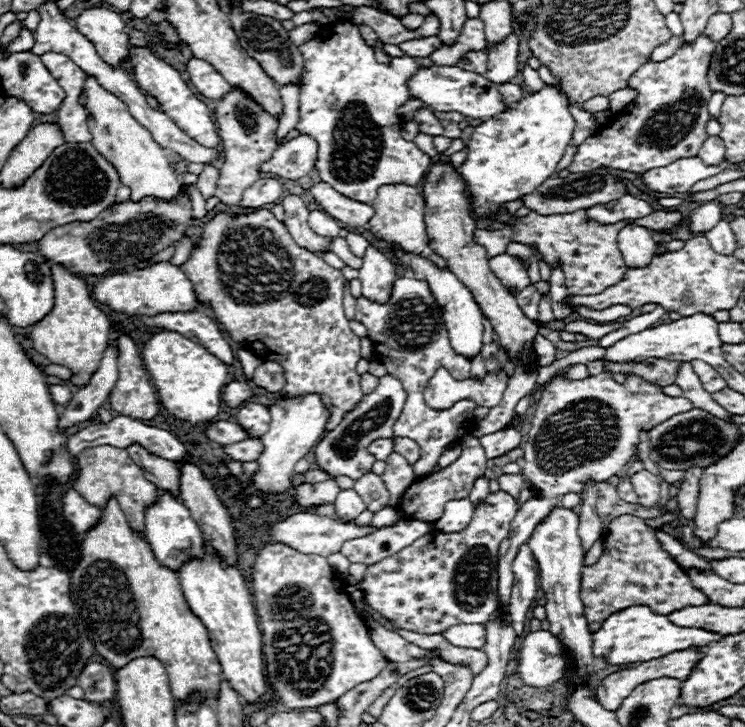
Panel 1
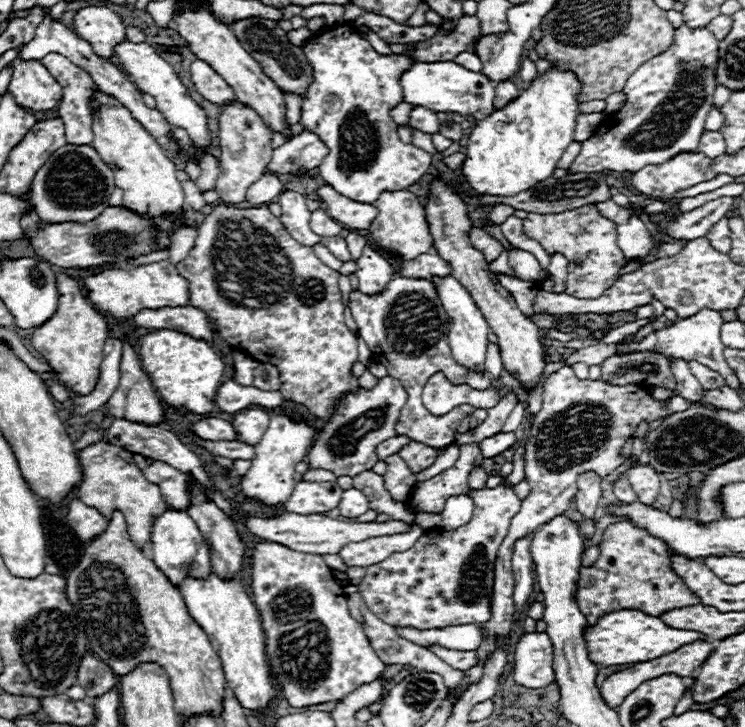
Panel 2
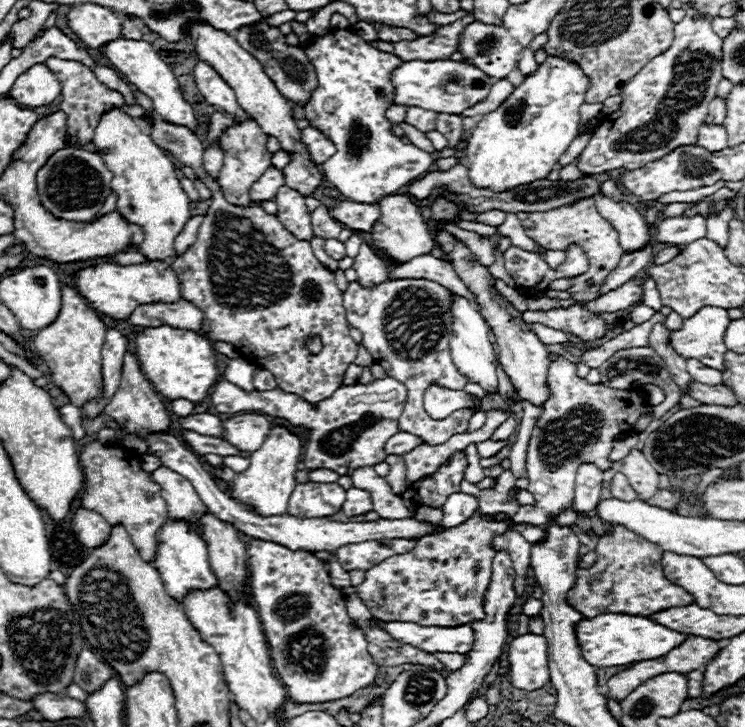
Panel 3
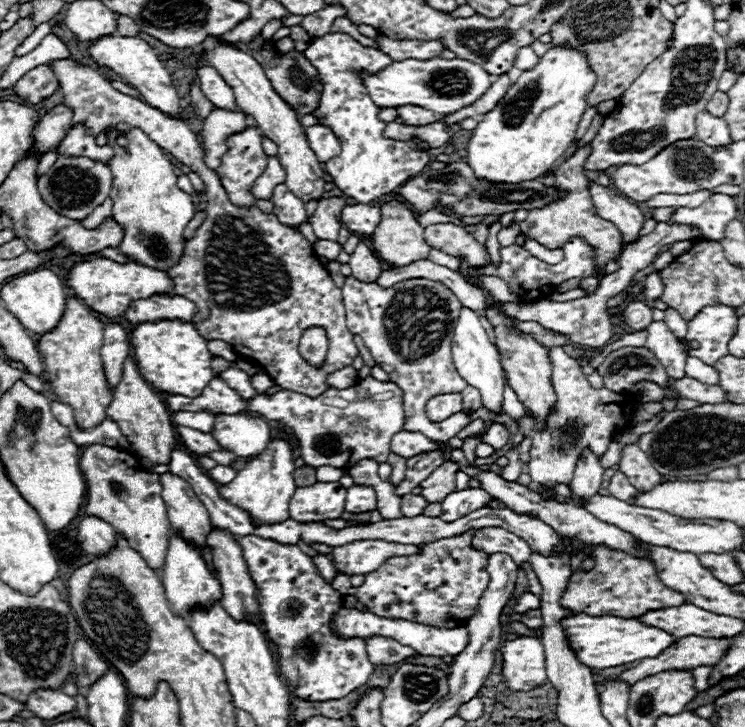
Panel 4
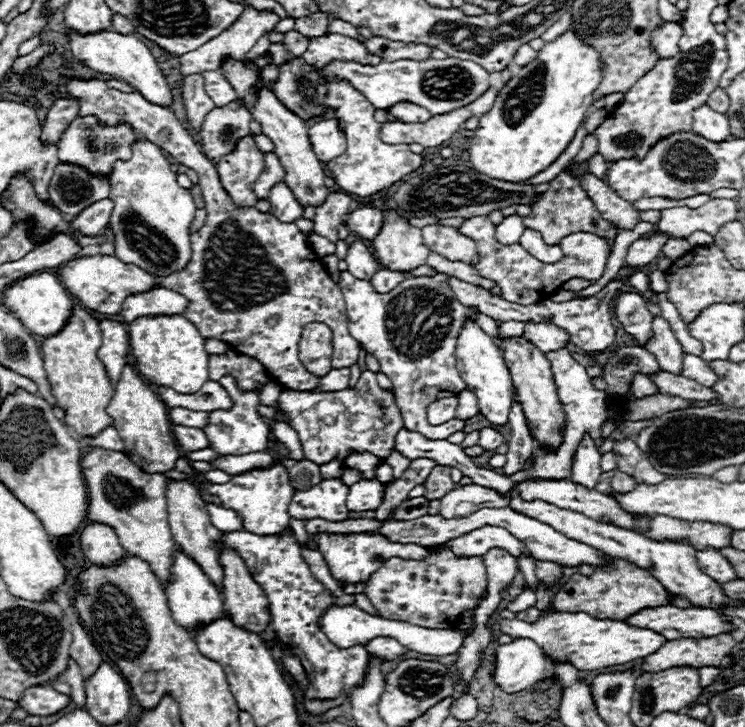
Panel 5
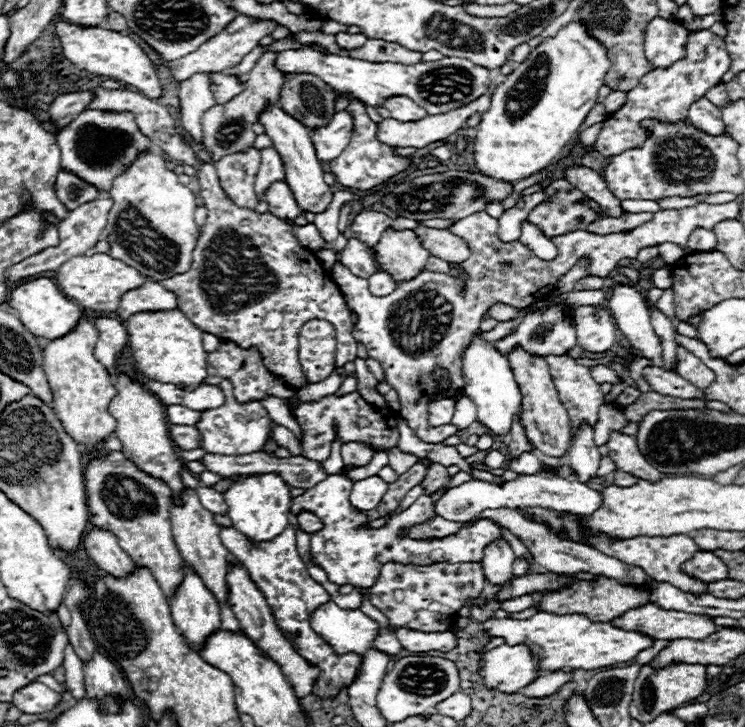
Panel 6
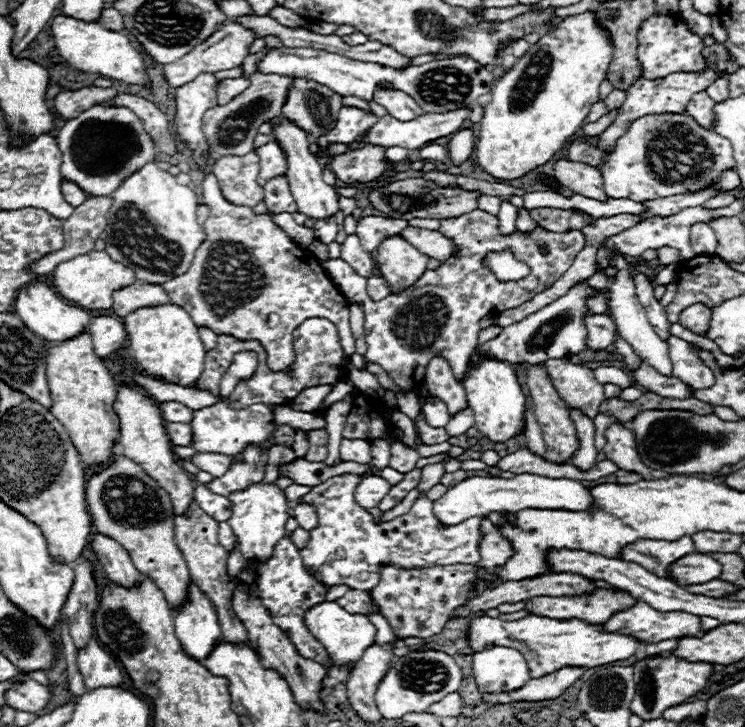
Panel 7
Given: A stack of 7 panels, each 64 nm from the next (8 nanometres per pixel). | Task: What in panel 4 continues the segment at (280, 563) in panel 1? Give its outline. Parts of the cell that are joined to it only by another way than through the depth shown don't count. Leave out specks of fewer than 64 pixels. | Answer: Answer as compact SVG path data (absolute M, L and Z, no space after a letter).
M260 536L236 538L244 552L250 576L258 588L266 636L278 652L278 664L294 694L308 702L338 700L364 686L374 672L362 638L340 640L330 632L330 618L344 606L344 596L322 580L312 558L298 546L264 540Z

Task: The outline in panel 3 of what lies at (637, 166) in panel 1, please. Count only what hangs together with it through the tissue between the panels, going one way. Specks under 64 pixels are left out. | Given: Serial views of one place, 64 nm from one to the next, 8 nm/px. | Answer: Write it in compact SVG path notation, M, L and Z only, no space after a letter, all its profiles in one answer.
M686 8L686 16L674 26L674 40L672 46L650 60L624 88L622 104L616 112L606 114L592 134L592 140L580 154L578 168L584 174L600 174L614 168L634 170L640 168L652 160L658 160L666 154L670 154L676 146L684 144L696 144L698 140L698 128L706 120L708 104L716 96L716 86L722 80L722 38L712 30L712 16L704 16L694 20L696 8Z

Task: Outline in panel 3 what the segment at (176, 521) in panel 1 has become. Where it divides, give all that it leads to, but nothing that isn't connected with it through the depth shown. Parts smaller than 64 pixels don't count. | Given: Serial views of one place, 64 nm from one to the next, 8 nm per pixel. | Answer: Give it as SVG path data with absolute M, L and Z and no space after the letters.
M168 520L160 530L160 544L158 544L158 556L154 564L164 580L164 586L168 588L170 596L176 596L176 600L184 602L184 598L190 594L190 590L208 590L218 586L218 580L208 564L208 550L204 540L196 534L194 528L190 528L186 522L174 522Z

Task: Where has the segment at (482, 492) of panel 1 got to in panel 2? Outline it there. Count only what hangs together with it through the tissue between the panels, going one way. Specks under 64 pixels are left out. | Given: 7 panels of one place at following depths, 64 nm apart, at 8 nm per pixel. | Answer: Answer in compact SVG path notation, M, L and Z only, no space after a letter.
M472 468L468 486L470 486L470 488L484 488L486 480L488 480L488 474L484 472L484 468Z

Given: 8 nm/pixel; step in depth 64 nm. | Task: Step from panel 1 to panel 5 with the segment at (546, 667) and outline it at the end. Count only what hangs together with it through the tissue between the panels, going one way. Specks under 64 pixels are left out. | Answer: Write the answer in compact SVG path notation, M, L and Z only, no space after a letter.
M514 640L510 644L496 646L494 658L496 658L496 662L494 662L492 680L496 686L500 686L508 694L514 694L520 690L530 690L530 688L534 688L534 684L538 684L546 676L546 658L544 658L542 650L536 644L532 644L532 640Z

